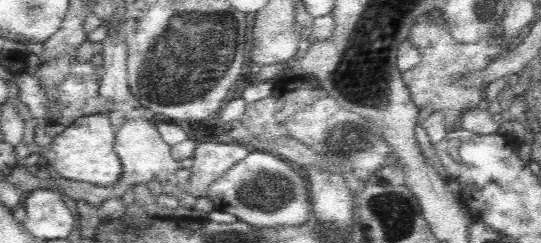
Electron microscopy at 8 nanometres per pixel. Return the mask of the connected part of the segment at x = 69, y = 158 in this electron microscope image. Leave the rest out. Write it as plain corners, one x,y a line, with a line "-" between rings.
84,116
76,119
73,124
56,135
48,146
37,151
42,156
43,165
54,169
57,176
100,187
110,187
123,175
121,160
113,147
115,132
109,116

